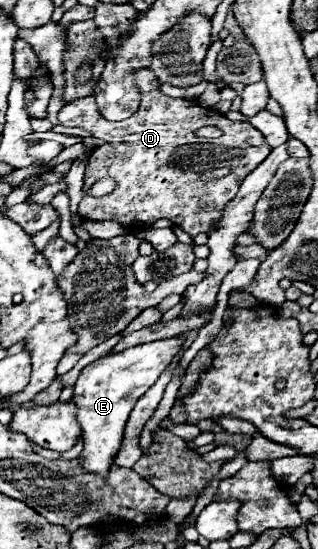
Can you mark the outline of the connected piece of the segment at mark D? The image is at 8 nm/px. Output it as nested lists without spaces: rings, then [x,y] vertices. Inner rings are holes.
[[[139,70],[137,72],[137,86],[141,90],[141,106],[139,110],[121,122],[109,122],[101,118],[95,98],[79,98],[69,104],[65,104],[59,112],[59,120],[63,126],[79,126],[85,130],[91,130],[93,136],[103,138],[105,144],[95,148],[89,156],[89,164],[85,170],[85,196],[79,204],[79,216],[85,220],[115,220],[123,224],[125,228],[141,228],[149,226],[159,218],[171,220],[175,226],[183,228],[191,238],[195,238],[199,232],[209,234],[209,228],[217,224],[221,218],[221,212],[229,200],[237,194],[237,188],[241,186],[241,180],[261,164],[271,148],[265,144],[265,136],[257,132],[249,122],[231,122],[223,114],[211,108],[203,108],[197,102],[185,100],[185,98],[169,98],[159,90],[159,80],[153,74],[153,70]],[[213,124],[217,128],[223,128],[223,134],[219,138],[199,138],[195,136],[195,130],[201,126]],[[101,178],[113,178],[117,182],[117,188],[113,194],[103,198],[93,198],[87,194],[87,190]]]

